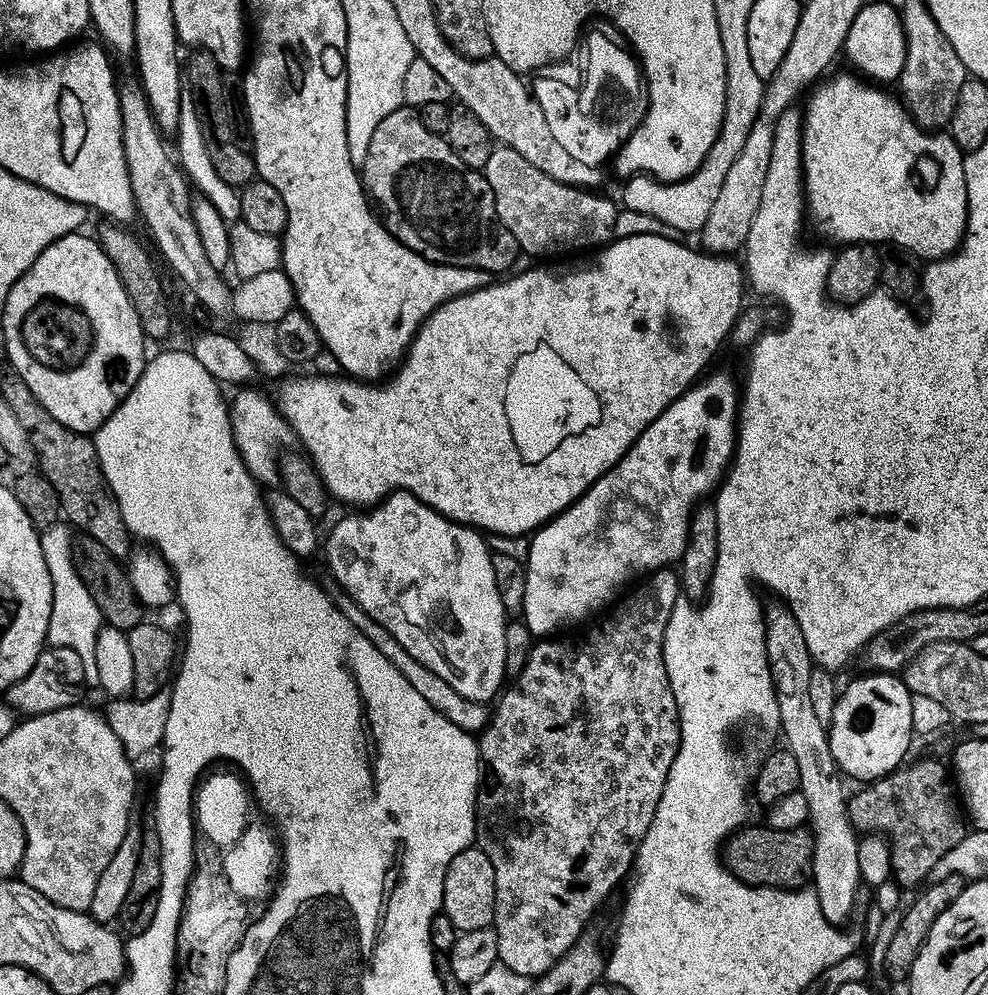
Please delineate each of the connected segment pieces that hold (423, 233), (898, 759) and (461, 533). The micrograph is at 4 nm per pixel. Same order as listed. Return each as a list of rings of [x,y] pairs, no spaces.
[[[401,106],[398,110],[394,110],[394,114],[386,114],[386,118],[382,118],[382,122],[378,122],[378,130],[374,130],[374,138],[370,138],[370,150],[366,150],[366,162],[362,165],[362,183],[371,203],[378,209],[384,227],[393,236],[397,236],[407,248],[417,252],[419,256],[425,256],[428,260],[434,261],[435,264],[457,264],[467,268],[480,268],[483,272],[493,274],[504,274],[509,271],[518,247],[510,230],[497,221],[494,194],[491,193],[491,188],[487,184],[487,178],[484,177],[483,171],[467,168],[462,162],[462,158],[458,158],[458,154],[454,154],[454,150],[450,150],[448,141],[444,136],[426,130],[426,126],[422,126],[422,118],[417,109]]]
[[[890,672],[860,674],[845,688],[843,685],[827,733],[833,762],[845,777],[871,782],[896,771],[905,763],[904,755],[914,737],[912,697],[903,679]]]
[[[397,490],[367,510],[344,516],[322,540],[322,556],[336,584],[386,628],[422,666],[438,674],[464,699],[487,705],[505,687],[506,613],[494,586],[492,552],[487,539],[467,524],[448,520],[411,492]]]

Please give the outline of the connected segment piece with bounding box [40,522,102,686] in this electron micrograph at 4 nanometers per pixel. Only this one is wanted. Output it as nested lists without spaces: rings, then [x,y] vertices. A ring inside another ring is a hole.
[[[57,522],[41,535],[40,545],[46,558],[46,566],[52,575],[54,590],[47,643],[53,649],[73,652],[80,659],[80,668],[89,684],[96,686],[98,666],[94,662],[94,642],[98,642],[102,617],[98,606],[94,606],[94,598],[90,598],[90,590],[86,590],[82,578],[76,573],[73,529],[67,523]]]

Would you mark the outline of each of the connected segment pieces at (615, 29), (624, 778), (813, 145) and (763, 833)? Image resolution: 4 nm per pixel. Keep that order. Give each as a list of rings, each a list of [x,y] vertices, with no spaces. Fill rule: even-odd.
[[[588,12],[584,20],[576,28],[576,36],[572,36],[572,44],[560,52],[560,56],[552,56],[544,60],[544,70],[566,70],[566,86],[578,90],[578,112],[588,116],[598,126],[608,128],[622,126],[628,120],[628,114],[638,114],[630,134],[614,146],[620,152],[632,144],[632,136],[644,128],[644,120],[652,112],[652,76],[648,76],[648,64],[644,64],[644,52],[636,48],[636,40],[608,16],[608,12]],[[598,100],[598,102],[592,102]]]
[[[671,567],[657,568],[647,579],[640,582],[645,584],[637,583],[627,593],[628,601],[613,616],[606,617],[601,624],[596,624],[577,636],[568,636],[565,640],[544,638],[533,643],[526,658],[526,666],[522,666],[519,674],[499,693],[494,704],[496,709],[491,709],[488,723],[479,733],[482,779],[476,790],[475,843],[484,851],[486,858],[490,858],[490,866],[494,866],[496,893],[492,927],[495,928],[498,938],[499,963],[510,966],[514,974],[535,978],[543,972],[549,972],[576,945],[576,939],[589,927],[588,919],[599,910],[600,903],[619,886],[624,875],[627,877],[633,871],[636,851],[640,848],[646,830],[650,830],[654,810],[658,810],[658,802],[662,798],[670,766],[680,749],[680,711],[676,705],[674,690],[670,686],[670,678],[666,674],[664,661],[666,626],[670,622],[670,614],[676,601],[682,596],[681,577],[672,571]]]
[[[851,75],[817,83],[811,89],[808,105],[802,108],[804,133],[800,139],[800,163],[804,169],[806,212],[811,223],[813,220],[840,246],[879,245],[880,240],[889,240],[889,245],[913,252],[924,262],[952,255],[959,249],[968,224],[965,153],[947,131],[921,128],[895,95],[892,97],[880,89],[883,87],[873,86],[859,75]]]
[[[765,825],[741,827],[722,845],[722,863],[744,884],[752,887],[798,890],[812,875],[815,837],[809,829],[774,830]]]

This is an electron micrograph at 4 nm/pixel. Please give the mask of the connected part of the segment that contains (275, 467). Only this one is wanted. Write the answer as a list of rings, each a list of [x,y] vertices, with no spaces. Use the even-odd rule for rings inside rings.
[[[244,386],[230,396],[228,404],[228,417],[232,427],[232,437],[236,443],[236,449],[240,451],[244,465],[248,467],[248,472],[261,485],[276,486],[280,484],[280,466],[278,463],[278,453],[285,446],[293,443],[294,433],[290,425],[286,423],[280,415],[277,405],[272,404],[253,386]]]

